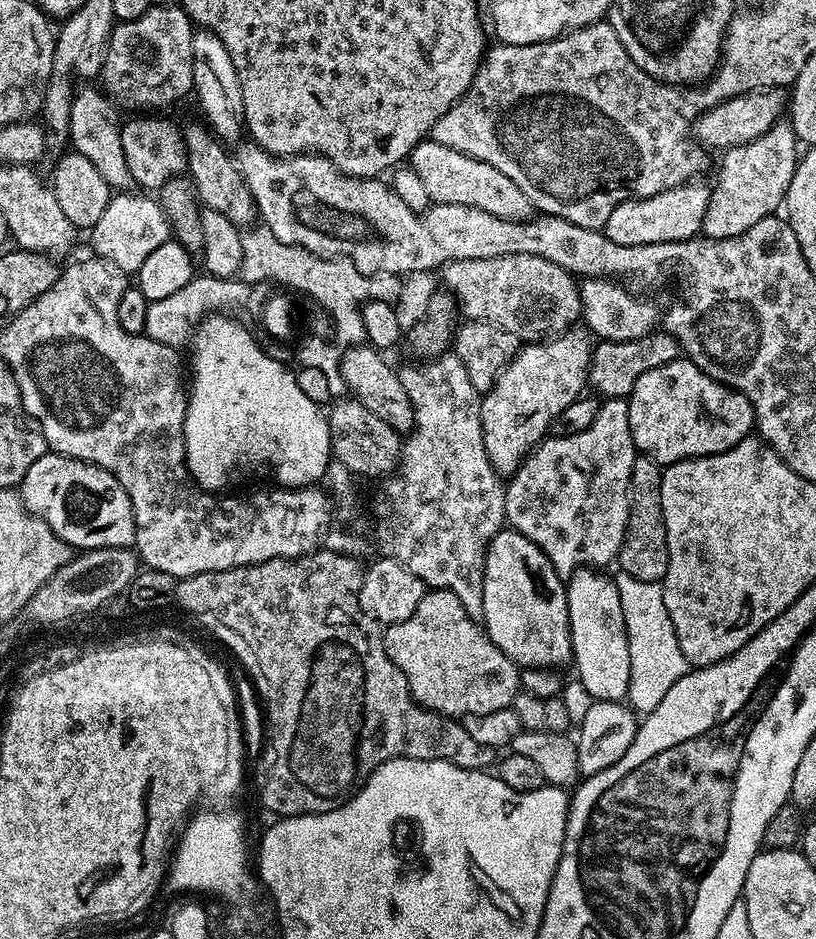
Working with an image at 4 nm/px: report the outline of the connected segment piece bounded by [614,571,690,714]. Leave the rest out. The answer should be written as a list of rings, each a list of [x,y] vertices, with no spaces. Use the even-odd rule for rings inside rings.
[[[617,571],[614,579],[622,602],[626,638],[629,639],[630,678],[626,700],[633,712],[647,714],[666,698],[670,686],[690,671],[690,665],[678,646],[670,614],[666,614],[663,587],[657,582],[642,582],[622,571]]]

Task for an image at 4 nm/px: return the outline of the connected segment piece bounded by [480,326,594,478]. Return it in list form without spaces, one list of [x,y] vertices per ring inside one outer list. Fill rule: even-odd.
[[[573,326],[566,332],[539,342],[525,343],[504,367],[491,390],[483,393],[480,402],[482,442],[486,442],[486,454],[497,476],[511,477],[520,461],[549,435],[554,418],[558,418],[558,414],[562,414],[570,402],[580,399],[588,384],[588,363],[592,361],[593,347],[593,337],[580,326]]]

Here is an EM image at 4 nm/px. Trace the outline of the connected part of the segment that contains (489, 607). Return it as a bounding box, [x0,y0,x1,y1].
[482,530,573,670]

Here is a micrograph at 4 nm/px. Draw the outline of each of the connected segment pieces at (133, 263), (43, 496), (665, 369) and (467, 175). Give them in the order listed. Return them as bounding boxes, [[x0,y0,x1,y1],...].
[[90,190,170,274],[18,451,136,550],[626,358,754,466],[410,140,534,220]]

